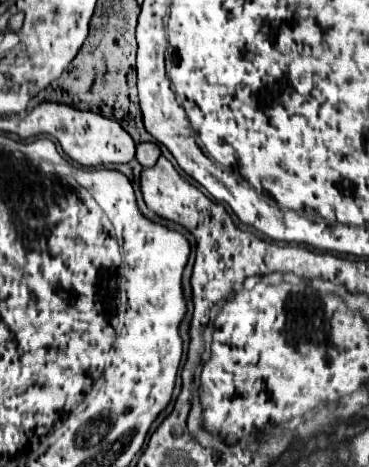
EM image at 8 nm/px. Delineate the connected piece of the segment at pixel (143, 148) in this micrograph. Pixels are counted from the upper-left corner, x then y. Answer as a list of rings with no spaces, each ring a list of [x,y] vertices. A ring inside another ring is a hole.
[[[139,143],[135,157],[143,167],[153,167],[161,157],[161,149],[157,143]]]

